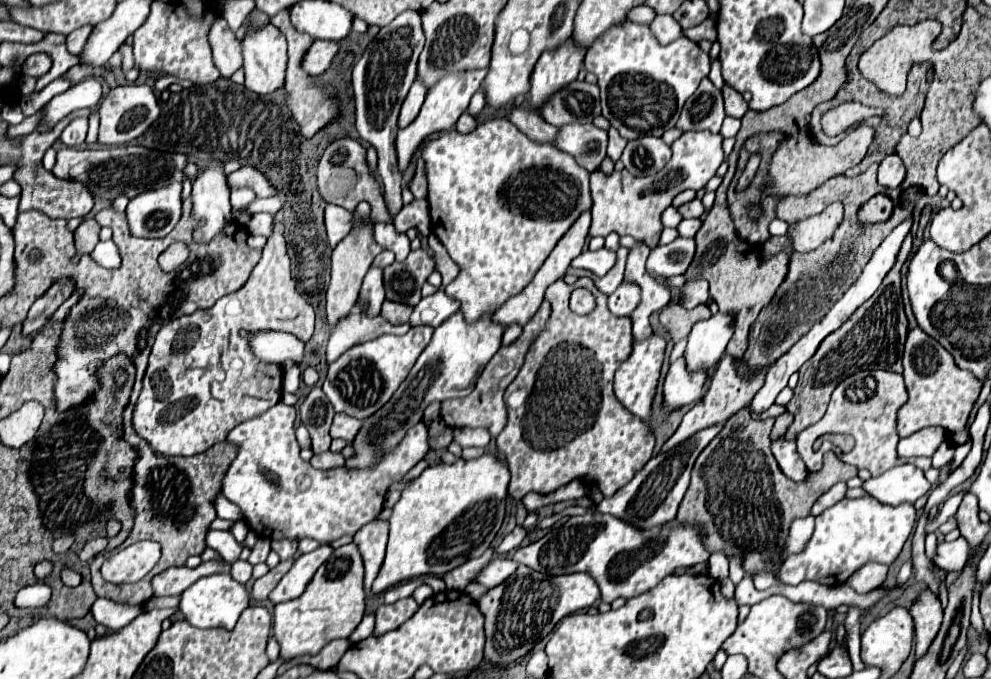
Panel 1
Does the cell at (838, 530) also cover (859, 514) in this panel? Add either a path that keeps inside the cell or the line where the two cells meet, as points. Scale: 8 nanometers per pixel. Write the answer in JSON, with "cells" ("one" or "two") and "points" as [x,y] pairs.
{"cells":"one","points":[[846,517]]}

